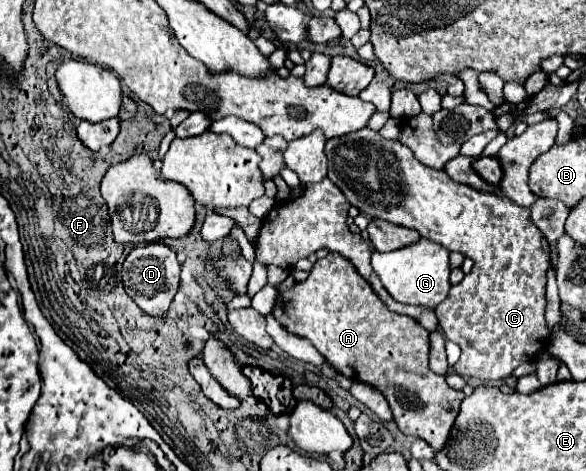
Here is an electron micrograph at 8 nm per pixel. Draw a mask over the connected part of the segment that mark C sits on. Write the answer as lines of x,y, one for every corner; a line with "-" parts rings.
359,129
347,137
327,141
325,153
329,157
329,179
343,191
345,199
361,213
383,219
393,225
415,229
419,235
443,245
449,251
459,251
473,261
473,271
463,281
451,287
447,299
437,305
435,315
445,337
461,347
461,357
455,371
461,377
477,379
505,379
515,367
537,359
549,341
545,321
545,285
549,271
549,253
543,249
541,233
529,217
529,209
519,207
497,193
483,193
469,185
455,183
445,171
425,167
415,159
409,147
399,141
383,139
377,131

